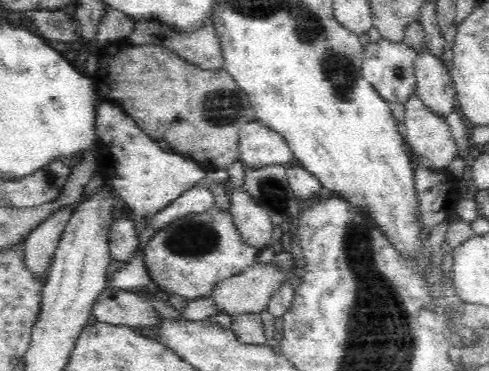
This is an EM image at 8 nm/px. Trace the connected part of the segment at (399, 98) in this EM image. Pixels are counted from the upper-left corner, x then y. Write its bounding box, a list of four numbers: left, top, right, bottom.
[361,38,419,104]

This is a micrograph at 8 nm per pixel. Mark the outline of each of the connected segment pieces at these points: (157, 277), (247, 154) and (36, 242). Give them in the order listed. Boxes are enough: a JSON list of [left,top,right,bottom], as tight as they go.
[[141,203,258,301],[238,120,294,171],[24,203,72,279]]

